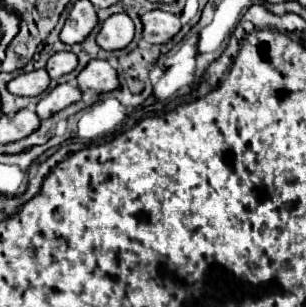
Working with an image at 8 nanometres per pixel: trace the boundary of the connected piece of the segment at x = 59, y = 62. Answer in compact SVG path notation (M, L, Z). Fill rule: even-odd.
M61 51L61 53L55 53L49 63L47 63L47 73L51 75L51 79L59 79L61 75L67 75L71 73L75 67L77 67L79 59L75 53L69 53L69 51Z

